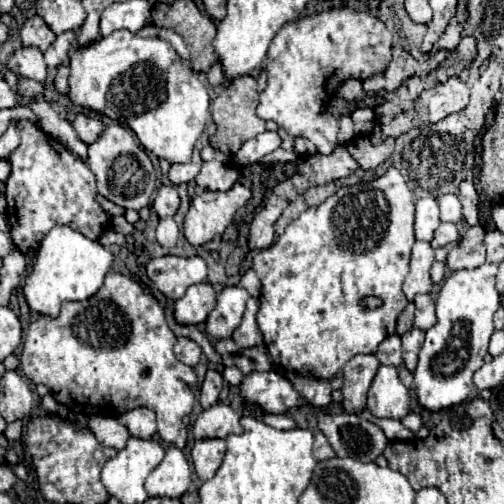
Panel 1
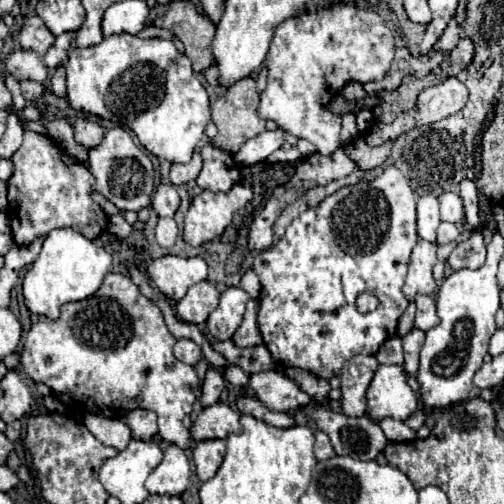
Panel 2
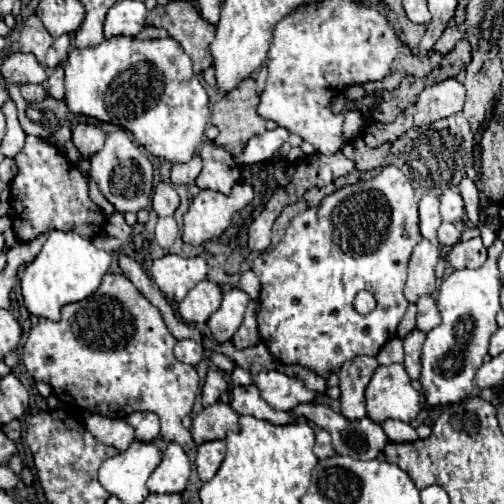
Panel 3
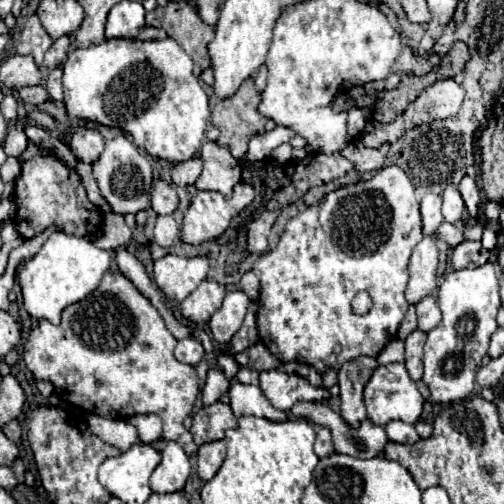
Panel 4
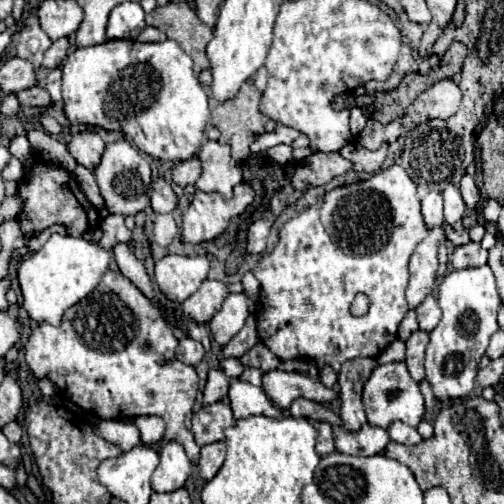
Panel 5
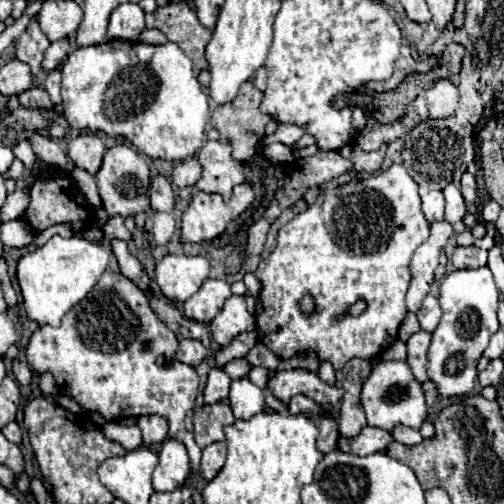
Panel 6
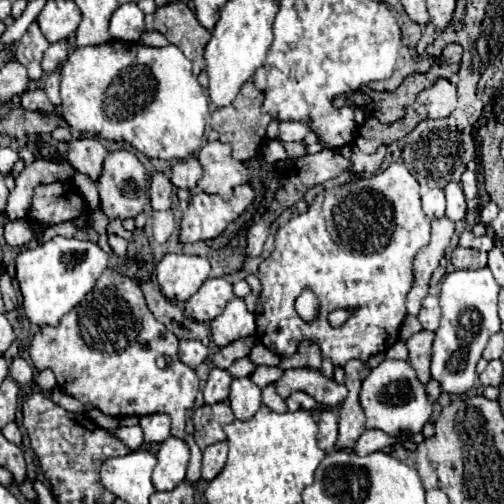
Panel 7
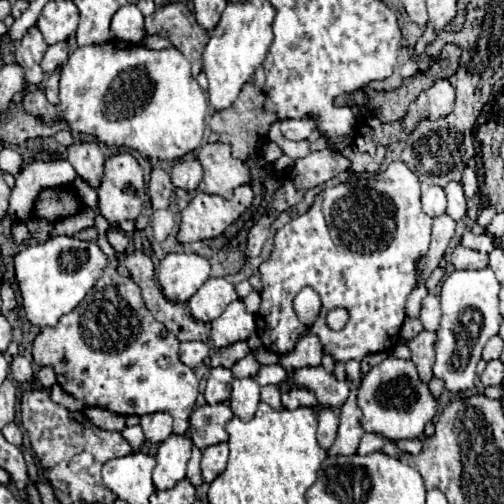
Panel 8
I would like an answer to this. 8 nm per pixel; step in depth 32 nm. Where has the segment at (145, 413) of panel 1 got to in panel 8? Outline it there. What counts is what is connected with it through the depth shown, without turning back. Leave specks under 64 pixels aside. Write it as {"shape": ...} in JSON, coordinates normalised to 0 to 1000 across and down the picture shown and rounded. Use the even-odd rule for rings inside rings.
{"shape":[[[329,817],[290,821],[278,829],[278,845],[286,853],[290,873],[325,877],[341,861],[341,825],[333,825]]]}

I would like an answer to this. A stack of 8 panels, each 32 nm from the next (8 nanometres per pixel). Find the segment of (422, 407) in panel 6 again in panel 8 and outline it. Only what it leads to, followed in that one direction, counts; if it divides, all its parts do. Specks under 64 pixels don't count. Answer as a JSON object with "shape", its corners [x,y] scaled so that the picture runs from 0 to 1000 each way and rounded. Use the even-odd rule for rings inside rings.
{"shape":[[[766,710],[742,726],[718,754],[710,778],[710,806],[718,810],[718,845],[726,857],[754,857],[774,873],[825,869],[841,857],[841,845],[861,829],[865,794],[849,766],[825,746],[825,726],[813,714]]]}

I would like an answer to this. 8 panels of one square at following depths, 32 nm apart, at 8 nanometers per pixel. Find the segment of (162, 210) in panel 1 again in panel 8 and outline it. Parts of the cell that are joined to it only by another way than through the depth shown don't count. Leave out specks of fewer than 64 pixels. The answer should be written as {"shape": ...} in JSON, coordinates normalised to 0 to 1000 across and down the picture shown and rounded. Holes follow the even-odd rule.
{"shape":[[[306,333],[298,345],[298,361],[294,361],[294,385],[302,397],[302,413],[306,417],[333,413],[341,381],[345,381],[345,369],[337,361],[337,349],[325,337]]]}

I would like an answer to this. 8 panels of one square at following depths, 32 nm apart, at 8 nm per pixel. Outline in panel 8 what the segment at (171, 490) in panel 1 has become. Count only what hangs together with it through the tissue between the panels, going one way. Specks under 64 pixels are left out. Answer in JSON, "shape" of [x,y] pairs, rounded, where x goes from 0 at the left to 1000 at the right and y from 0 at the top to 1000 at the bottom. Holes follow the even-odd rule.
{"shape":[[[333,865],[313,897],[310,897],[310,929],[306,929],[306,964],[313,972],[345,968],[369,944],[369,921],[377,913],[381,877],[373,865]]]}

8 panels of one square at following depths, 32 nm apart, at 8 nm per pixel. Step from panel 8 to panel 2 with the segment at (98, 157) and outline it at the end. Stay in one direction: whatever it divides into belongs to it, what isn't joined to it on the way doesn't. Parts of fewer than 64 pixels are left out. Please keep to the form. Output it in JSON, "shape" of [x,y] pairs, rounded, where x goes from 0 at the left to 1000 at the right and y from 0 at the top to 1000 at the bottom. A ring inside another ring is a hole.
{"shape":[[[151,234],[147,266],[151,266],[151,282],[159,282],[171,294],[187,294],[206,274],[206,254],[187,238]]]}

